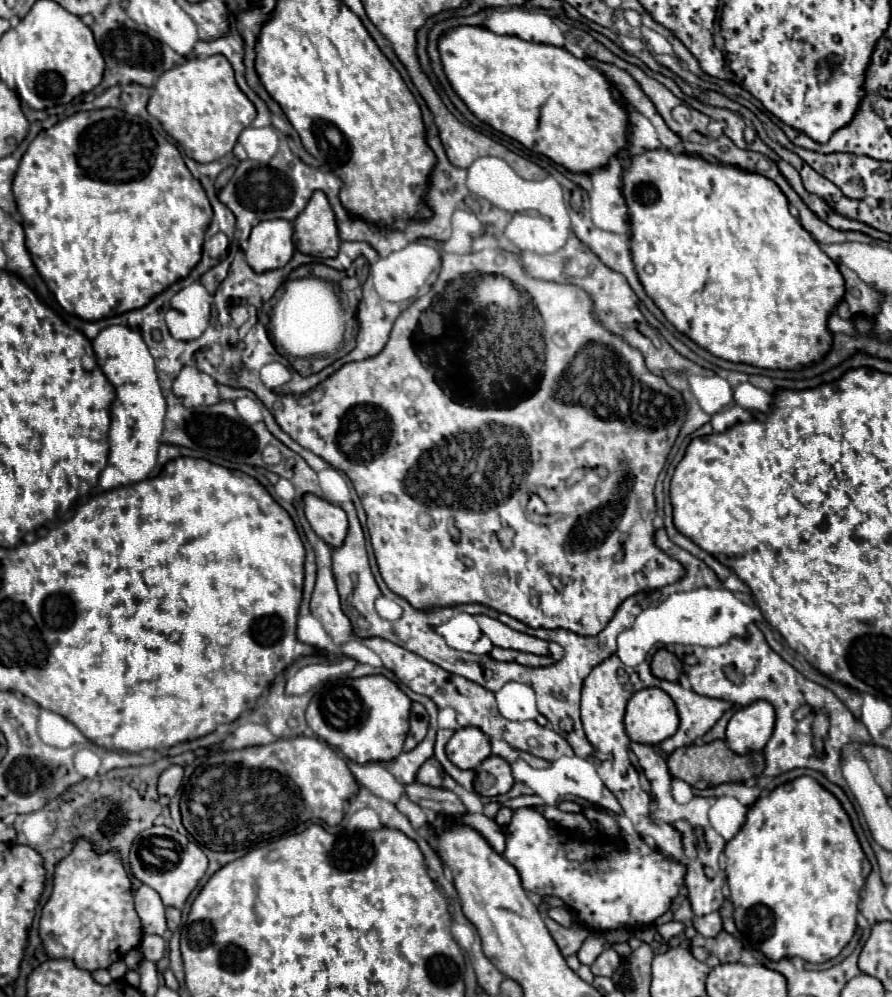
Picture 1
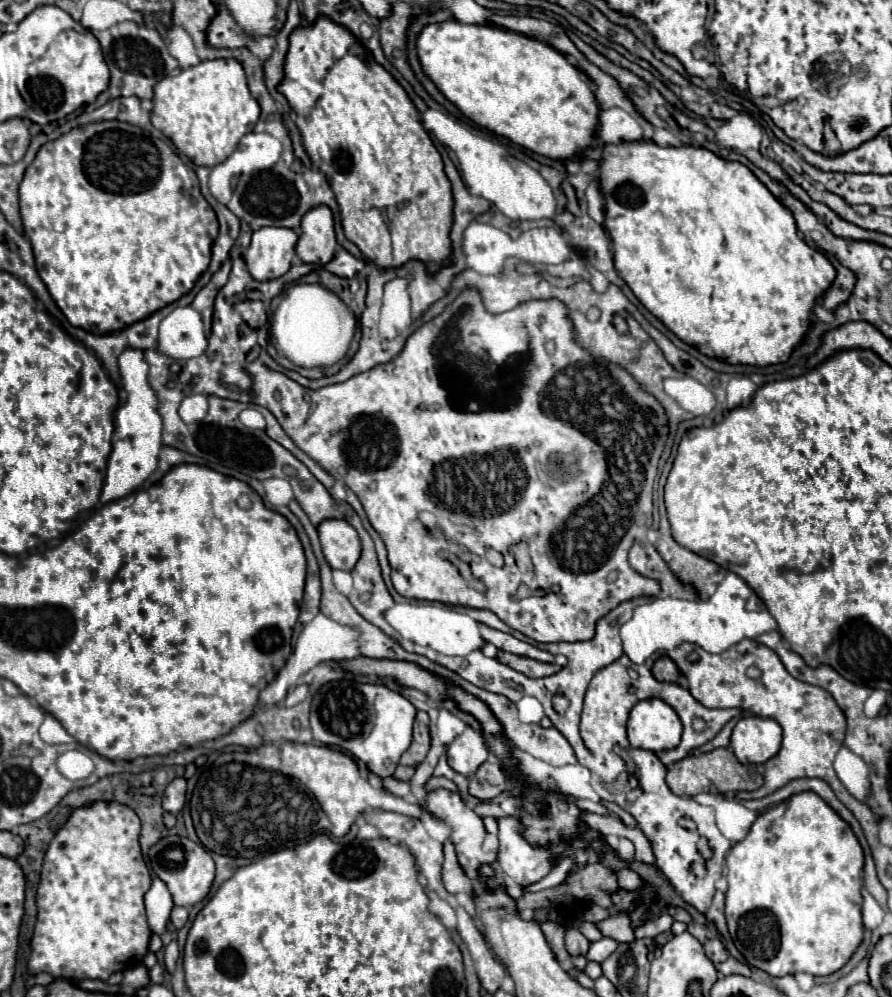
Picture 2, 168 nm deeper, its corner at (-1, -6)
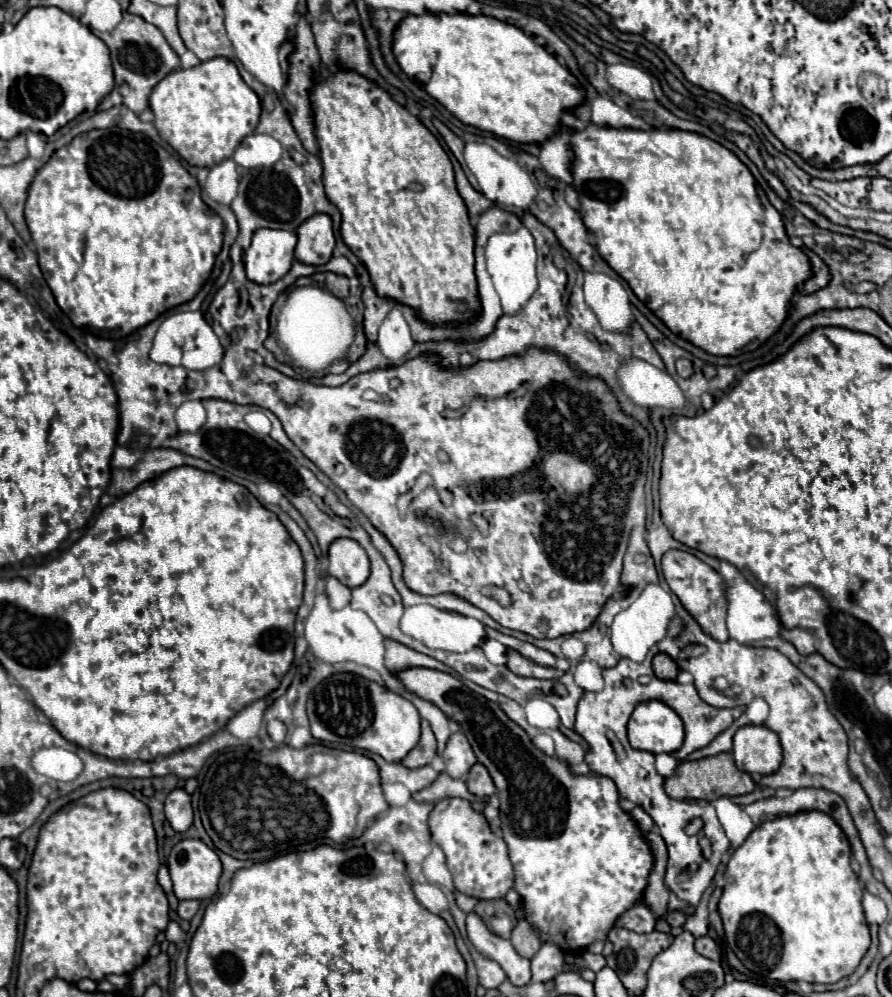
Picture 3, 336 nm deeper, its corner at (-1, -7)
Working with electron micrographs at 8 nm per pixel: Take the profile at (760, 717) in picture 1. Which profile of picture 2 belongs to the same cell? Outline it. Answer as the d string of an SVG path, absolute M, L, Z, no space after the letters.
M746 716L734 730L730 746L742 764L762 764L780 750L782 728L772 718Z

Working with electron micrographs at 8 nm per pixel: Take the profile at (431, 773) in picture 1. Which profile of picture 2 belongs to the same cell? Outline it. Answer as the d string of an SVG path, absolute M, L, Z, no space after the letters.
M438 788L438 790L432 790L428 792L428 798L426 798L426 808L432 816L444 820L444 824L450 828L450 840L454 842L456 846L456 854L458 854L458 862L460 866L466 870L466 874L472 878L472 880L482 880L478 876L478 868L480 864L494 864L496 862L496 854L488 854L482 850L482 840L486 836L486 830L484 830L484 824L482 824L482 818L474 814L474 810L470 806L466 806L460 798L460 794L456 792L448 792L444 788Z

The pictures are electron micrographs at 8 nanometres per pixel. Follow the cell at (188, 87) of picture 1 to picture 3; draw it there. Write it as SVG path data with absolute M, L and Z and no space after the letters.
M226 57L202 61L190 69L166 75L150 93L154 127L160 137L190 165L212 167L236 151L240 139L256 129L260 99L244 83L236 65Z

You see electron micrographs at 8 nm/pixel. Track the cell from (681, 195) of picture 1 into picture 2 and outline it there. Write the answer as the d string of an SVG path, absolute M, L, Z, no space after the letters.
M622 142L618 146L608 144L602 150L602 166L600 166L600 190L606 198L606 222L604 230L610 234L614 244L614 264L618 274L626 280L636 298L650 310L668 330L672 330L682 342L694 346L708 358L716 358L728 364L748 364L748 366L770 366L786 362L796 346L800 346L810 330L810 316L816 302L830 290L836 270L830 260L808 246L796 230L796 222L792 212L774 198L774 194L740 162L728 162L718 158L706 148L694 146L678 146L664 148L654 142Z

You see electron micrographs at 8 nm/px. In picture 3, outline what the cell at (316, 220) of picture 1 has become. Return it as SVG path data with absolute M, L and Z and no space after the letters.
M314 215L308 223L302 223L296 233L296 259L308 265L326 265L334 251L332 219L328 219L328 215Z

